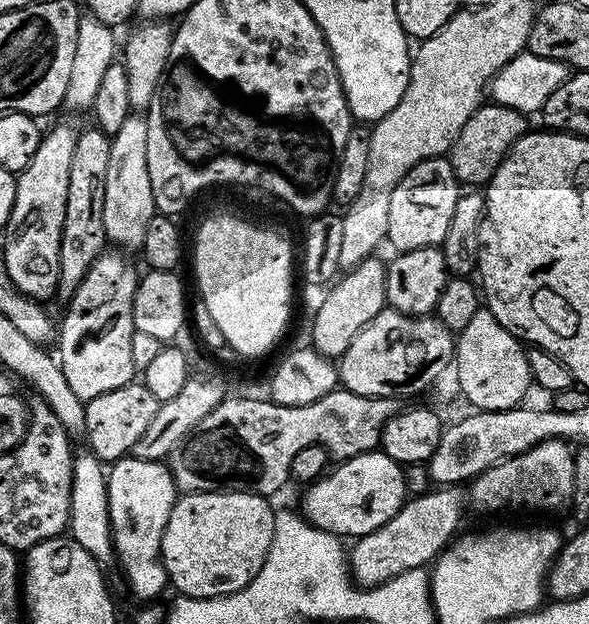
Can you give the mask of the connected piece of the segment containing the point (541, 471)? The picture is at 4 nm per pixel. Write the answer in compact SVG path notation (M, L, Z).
M562 439L542 441L529 451L489 467L470 482L469 505L479 513L503 513L506 509L536 509L539 513L566 510L573 495L572 446Z

